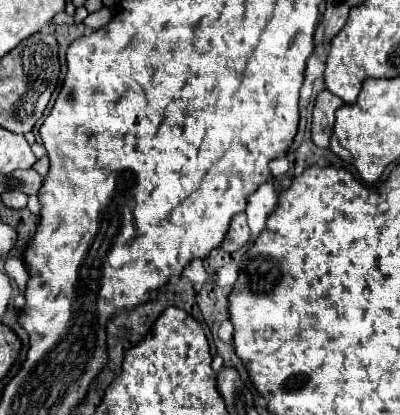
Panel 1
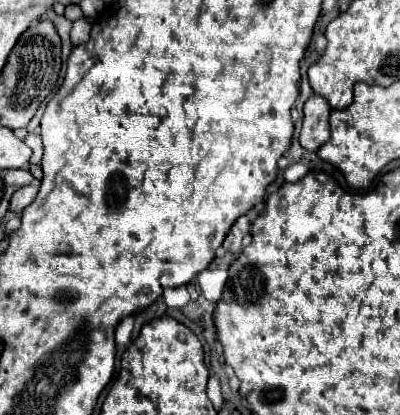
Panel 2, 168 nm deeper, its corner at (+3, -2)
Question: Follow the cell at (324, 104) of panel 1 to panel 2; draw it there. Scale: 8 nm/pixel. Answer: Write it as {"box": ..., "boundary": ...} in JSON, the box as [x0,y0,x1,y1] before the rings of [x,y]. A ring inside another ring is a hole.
{"box":[300,95,330,151],"boundary":[[[312,95],[304,103],[304,119],[302,119],[302,131],[300,131],[300,145],[306,151],[318,151],[320,145],[324,145],[330,137],[330,105],[324,97]]]}

